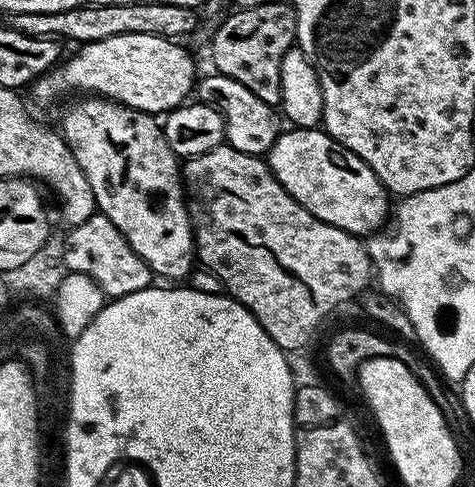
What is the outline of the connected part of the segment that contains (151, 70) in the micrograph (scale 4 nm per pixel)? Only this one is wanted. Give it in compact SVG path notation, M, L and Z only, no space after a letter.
M112 35L108 39L85 42L79 49L82 49L79 53L72 54L70 58L67 56L50 72L33 82L34 97L40 104L46 105L49 101L66 97L70 89L83 89L83 94L93 95L95 98L119 101L130 109L139 109L151 115L165 115L183 104L189 98L186 97L189 93L191 96L195 92L194 57L177 40L156 35Z

